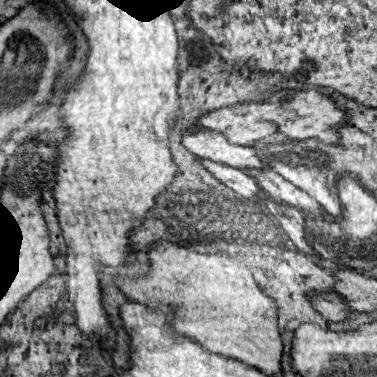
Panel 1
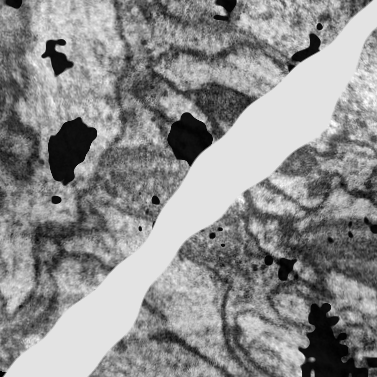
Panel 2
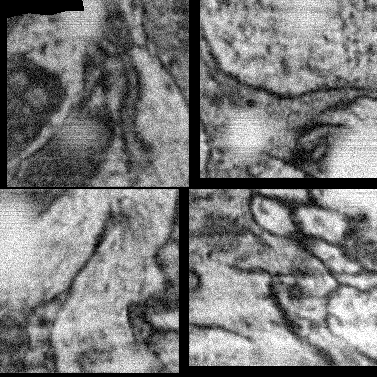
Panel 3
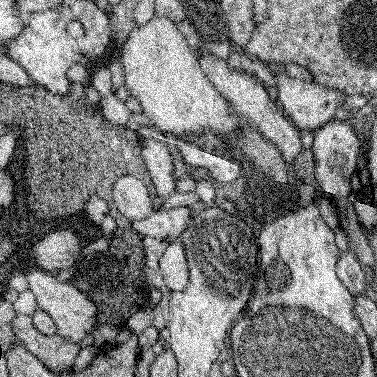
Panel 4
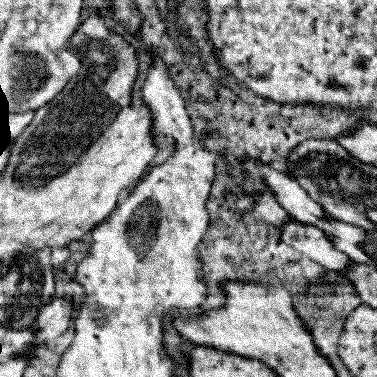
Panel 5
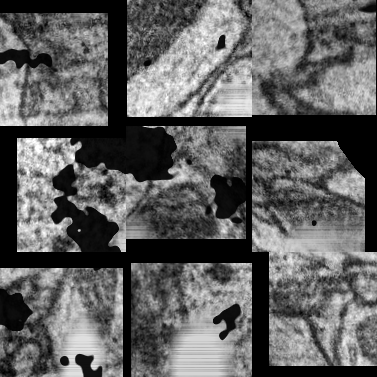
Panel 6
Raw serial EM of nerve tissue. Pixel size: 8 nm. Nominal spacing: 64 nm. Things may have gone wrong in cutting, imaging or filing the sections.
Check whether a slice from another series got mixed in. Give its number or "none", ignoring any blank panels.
4

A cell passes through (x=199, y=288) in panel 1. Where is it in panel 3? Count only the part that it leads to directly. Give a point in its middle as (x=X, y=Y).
(x=244, y=302)

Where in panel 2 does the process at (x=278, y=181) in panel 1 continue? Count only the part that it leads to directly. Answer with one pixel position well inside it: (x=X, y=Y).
(x=272, y=205)

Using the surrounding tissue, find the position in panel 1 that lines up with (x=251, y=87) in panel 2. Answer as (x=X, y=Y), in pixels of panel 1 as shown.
(x=327, y=132)

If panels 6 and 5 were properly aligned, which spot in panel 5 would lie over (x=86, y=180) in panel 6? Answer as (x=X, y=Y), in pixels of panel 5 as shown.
(x=364, y=27)

